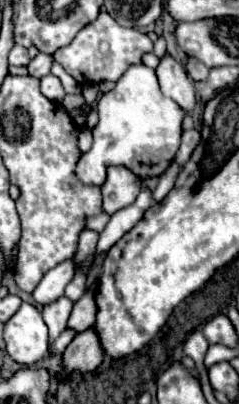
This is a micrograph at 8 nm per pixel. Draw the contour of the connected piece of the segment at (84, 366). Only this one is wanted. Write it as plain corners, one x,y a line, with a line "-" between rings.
87,329
83,333
77,333
63,351
63,371
57,373
55,377
57,381
65,381
69,379
69,375
73,375
73,371
93,373
101,361
103,349
99,337
93,329

